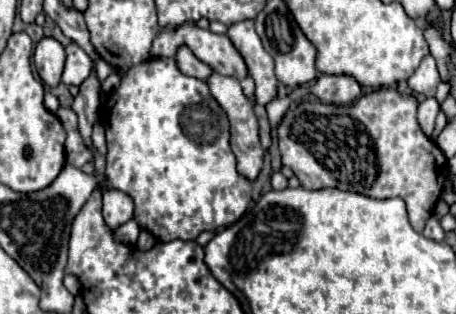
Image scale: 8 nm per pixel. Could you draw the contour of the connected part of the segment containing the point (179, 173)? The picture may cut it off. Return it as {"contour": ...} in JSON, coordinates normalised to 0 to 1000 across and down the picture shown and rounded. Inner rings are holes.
{"contour":[[[329,185],[303,210],[289,210],[276,242],[268,248],[268,268],[259,274],[259,287],[250,287],[228,325],[224,325],[224,401],[232,401],[232,452],[237,452],[237,497],[232,497],[232,567],[241,580],[246,599],[281,618],[294,637],[294,694],[307,713],[311,732],[325,732],[329,745],[342,752],[342,764],[351,771],[377,771],[386,758],[395,764],[430,764],[430,752],[447,732],[478,732],[491,720],[513,713],[518,701],[526,701],[526,688],[539,675],[548,631],[553,631],[553,580],[531,561],[518,535],[518,497],[504,478],[504,427],[500,427],[500,376],[491,363],[491,350],[478,338],[478,325],[465,312],[456,268],[447,255],[408,242],[390,223],[382,185]]]}

